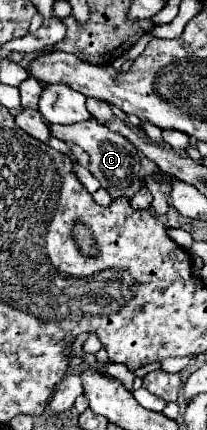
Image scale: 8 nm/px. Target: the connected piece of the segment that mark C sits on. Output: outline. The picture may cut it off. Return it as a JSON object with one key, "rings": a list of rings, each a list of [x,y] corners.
{"rings":[[[93,117],[85,123],[79,125],[69,125],[69,127],[51,127],[51,135],[63,141],[73,141],[77,145],[81,145],[87,155],[89,155],[89,171],[91,175],[101,183],[101,187],[111,195],[111,199],[131,199],[141,187],[143,187],[143,179],[141,179],[141,155],[137,153],[137,149],[121,139],[121,135],[113,133],[113,131],[105,131],[105,127],[101,127]]]}

